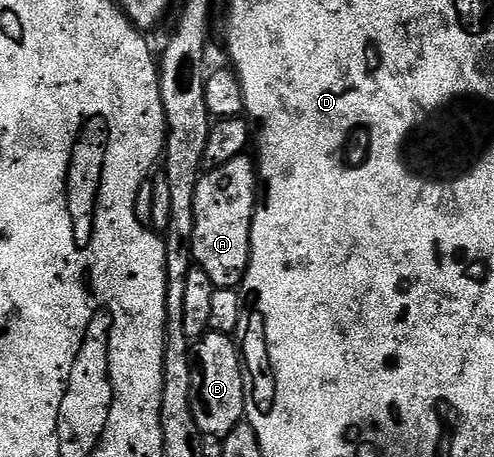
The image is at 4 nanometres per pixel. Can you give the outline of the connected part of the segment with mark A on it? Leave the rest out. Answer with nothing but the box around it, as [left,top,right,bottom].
[193,157,257,289]

